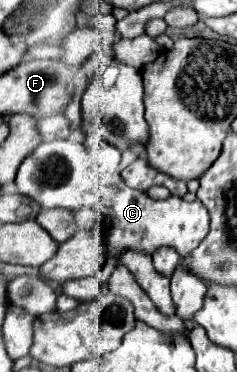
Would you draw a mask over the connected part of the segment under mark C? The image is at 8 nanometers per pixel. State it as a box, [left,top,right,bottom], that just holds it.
[16,140,208,264]

